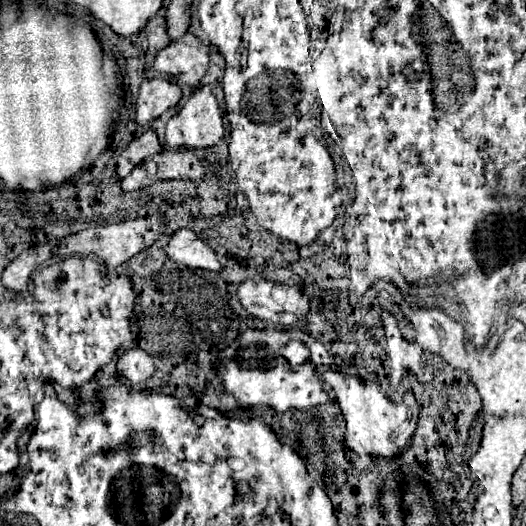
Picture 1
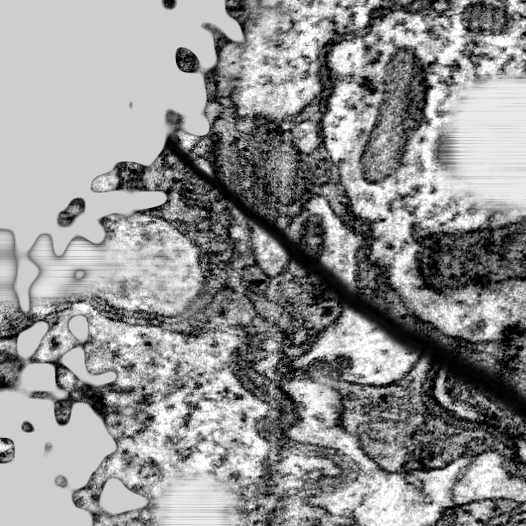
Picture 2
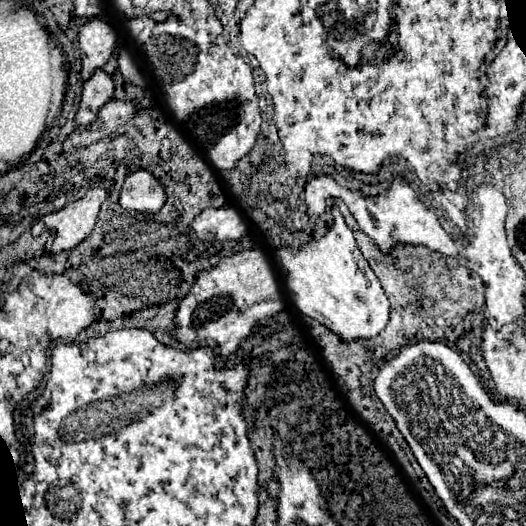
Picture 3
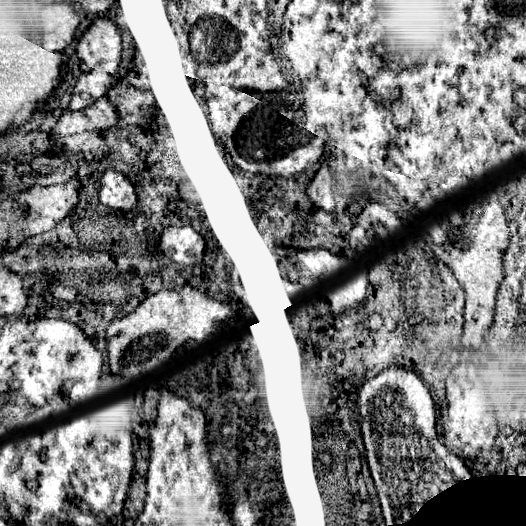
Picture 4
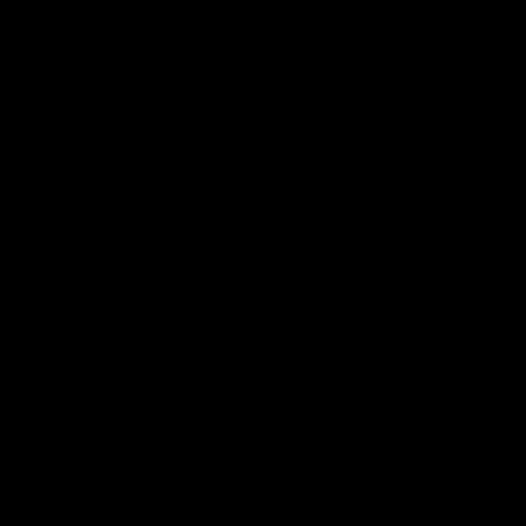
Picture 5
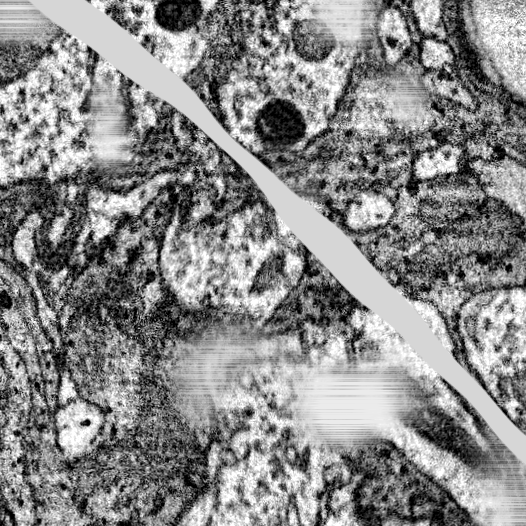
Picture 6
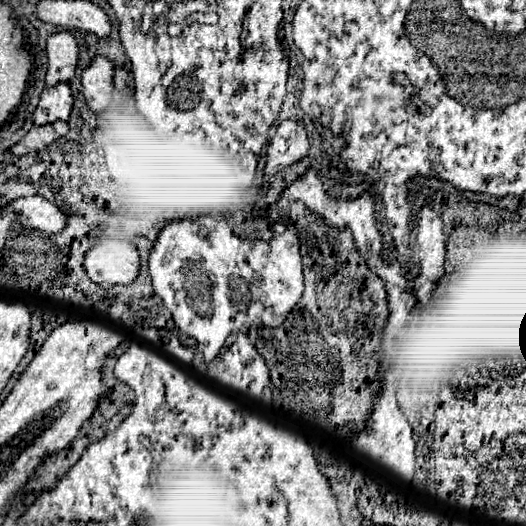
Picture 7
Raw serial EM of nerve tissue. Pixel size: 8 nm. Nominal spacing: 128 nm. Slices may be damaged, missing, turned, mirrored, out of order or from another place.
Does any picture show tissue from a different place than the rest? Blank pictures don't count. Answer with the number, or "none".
none

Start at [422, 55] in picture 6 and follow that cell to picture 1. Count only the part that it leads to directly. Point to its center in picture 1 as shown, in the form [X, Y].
[144, 147]

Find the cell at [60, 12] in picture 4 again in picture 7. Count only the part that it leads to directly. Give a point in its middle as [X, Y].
[64, 55]

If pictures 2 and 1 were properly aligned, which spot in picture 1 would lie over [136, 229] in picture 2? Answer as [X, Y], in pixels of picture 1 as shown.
[243, 161]

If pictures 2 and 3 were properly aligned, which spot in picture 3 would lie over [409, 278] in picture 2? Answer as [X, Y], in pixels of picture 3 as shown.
[297, 385]

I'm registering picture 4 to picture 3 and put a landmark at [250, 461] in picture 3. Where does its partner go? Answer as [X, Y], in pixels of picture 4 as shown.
[140, 456]

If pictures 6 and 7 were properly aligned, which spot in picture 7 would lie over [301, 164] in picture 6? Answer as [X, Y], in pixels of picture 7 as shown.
[192, 221]

